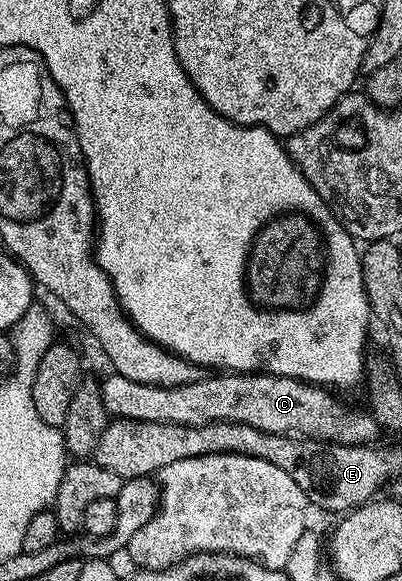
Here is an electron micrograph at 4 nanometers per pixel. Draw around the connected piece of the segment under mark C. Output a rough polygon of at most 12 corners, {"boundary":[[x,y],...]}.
{"boundary":[[110,373],[114,419],[370,445],[369,410],[283,375],[214,373],[179,387]]}

